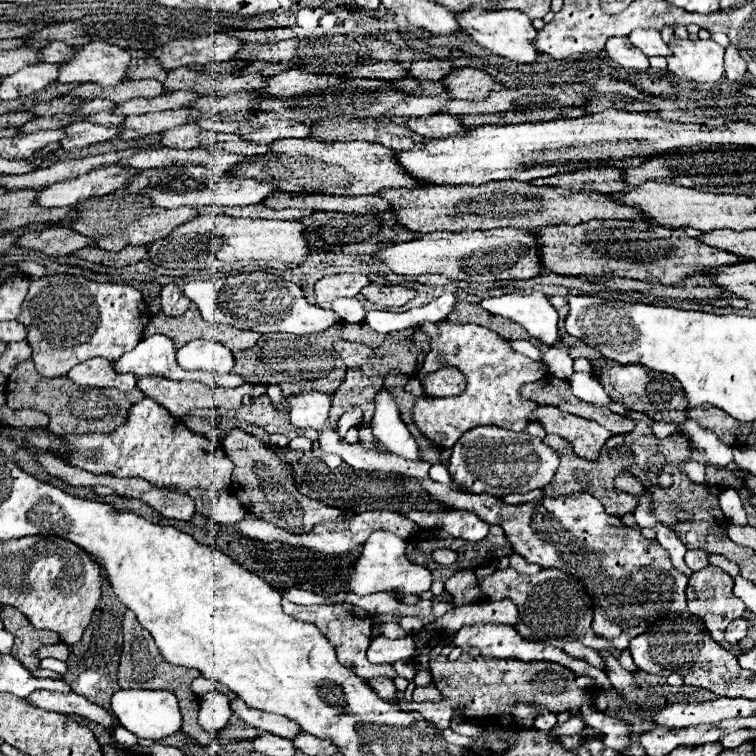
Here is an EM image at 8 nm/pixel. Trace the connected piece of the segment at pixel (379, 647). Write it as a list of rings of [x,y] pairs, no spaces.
[[[408,634],[404,638],[398,640],[390,640],[390,638],[376,638],[370,648],[368,648],[368,660],[372,664],[394,664],[398,660],[412,660],[414,656],[420,656],[420,648],[416,646],[416,636]]]

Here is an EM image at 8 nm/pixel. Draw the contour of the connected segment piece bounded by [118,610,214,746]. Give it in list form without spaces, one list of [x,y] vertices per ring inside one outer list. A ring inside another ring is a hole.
[[[128,610],[124,614],[122,632],[124,632],[124,650],[122,650],[120,670],[118,670],[118,684],[120,684],[120,688],[144,688],[144,690],[158,690],[158,688],[162,688],[162,690],[174,692],[176,698],[178,698],[178,702],[180,702],[180,712],[182,712],[182,718],[184,718],[182,732],[186,732],[192,740],[196,740],[202,746],[210,744],[214,740],[214,734],[206,732],[200,726],[200,722],[198,722],[198,696],[190,690],[194,678],[198,678],[200,672],[168,664],[162,658],[162,654],[158,652],[152,636],[150,636],[150,632],[140,626],[140,622],[136,620],[136,616],[134,616],[132,610]]]

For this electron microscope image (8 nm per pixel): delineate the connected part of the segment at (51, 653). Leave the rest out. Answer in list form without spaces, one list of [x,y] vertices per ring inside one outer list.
[[[60,642],[60,644],[54,644],[54,646],[42,646],[38,650],[38,656],[40,658],[56,658],[56,660],[62,660],[62,662],[68,662],[70,658],[70,646]]]

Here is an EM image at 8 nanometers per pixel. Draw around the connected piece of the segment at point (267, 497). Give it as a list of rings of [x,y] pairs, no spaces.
[[[232,430],[224,442],[224,452],[228,458],[234,462],[234,472],[232,472],[232,494],[256,516],[286,528],[290,532],[308,532],[314,524],[324,522],[324,520],[338,520],[340,516],[346,516],[346,512],[332,508],[324,502],[312,500],[306,494],[298,492],[294,484],[294,474],[292,468],[282,462],[276,452],[266,446],[262,440],[256,440],[254,436],[242,432],[242,430]]]

